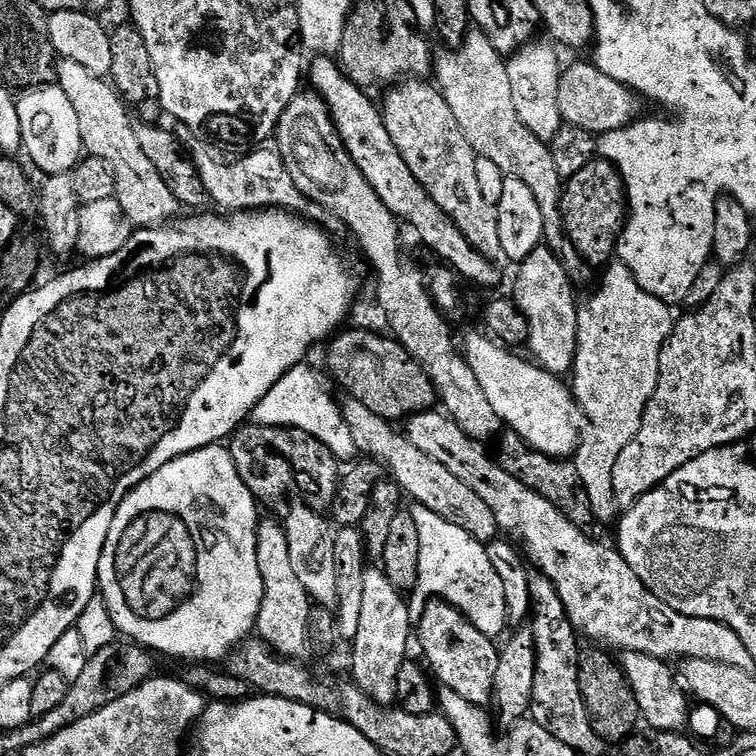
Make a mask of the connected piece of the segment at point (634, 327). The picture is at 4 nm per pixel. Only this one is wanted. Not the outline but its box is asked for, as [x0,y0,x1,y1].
[574,263,674,521]

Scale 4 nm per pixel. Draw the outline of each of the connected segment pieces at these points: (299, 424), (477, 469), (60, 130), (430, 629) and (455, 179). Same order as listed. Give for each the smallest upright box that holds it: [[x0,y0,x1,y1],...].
[[250,365,358,458],[404,410,754,669],[18,86,86,174],[418,602,501,706],[382,78,500,254]]

